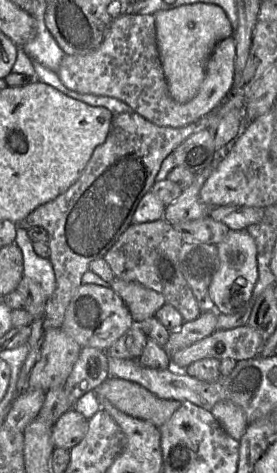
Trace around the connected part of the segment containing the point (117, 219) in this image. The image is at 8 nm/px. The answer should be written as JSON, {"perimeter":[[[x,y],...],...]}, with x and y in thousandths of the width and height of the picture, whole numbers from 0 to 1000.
{"perimeter":[[[480,237],[437,239],[408,245],[383,296],[354,307],[282,381],[231,408],[199,421],[144,433],[94,461],[61,474],[90,486],[112,480],[152,480],[173,497],[177,552],[188,558],[202,609],[170,630],[159,666],[116,677],[108,710],[97,719],[105,746],[76,778],[61,805],[61,835],[105,820],[105,797],[141,748],[159,715],[159,702],[181,693],[224,693],[231,662],[249,636],[296,600],[292,588],[321,569],[321,558],[372,545],[383,533],[412,518],[433,497],[477,474],[480,452],[527,408],[549,402],[563,372],[592,336],[686,285],[733,273],[755,275],[765,239],[653,271],[567,266],[505,241]]]}

